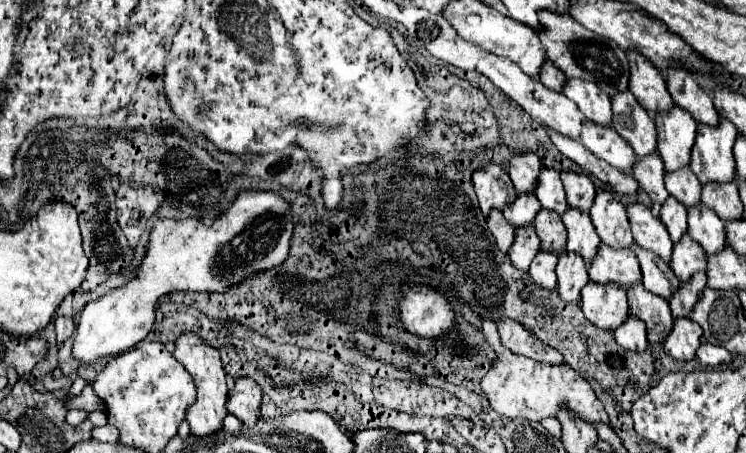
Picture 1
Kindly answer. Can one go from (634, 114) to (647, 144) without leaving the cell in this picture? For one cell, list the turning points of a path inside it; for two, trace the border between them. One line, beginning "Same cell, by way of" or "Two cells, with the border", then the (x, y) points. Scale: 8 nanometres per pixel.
Same cell, by way of (650, 130)

